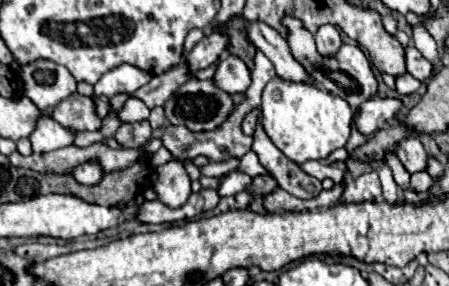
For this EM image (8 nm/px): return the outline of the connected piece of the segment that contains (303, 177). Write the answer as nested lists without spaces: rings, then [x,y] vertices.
[[[258,116],[258,124],[256,124],[256,130],[254,130],[254,136],[252,136],[254,138],[252,150],[258,156],[260,164],[268,170],[268,174],[276,178],[276,182],[282,190],[290,192],[296,198],[318,196],[318,192],[322,190],[320,180],[308,176],[292,160],[286,160],[286,156],[282,156],[282,152],[278,152],[278,148],[272,144],[272,140],[266,136],[266,132],[260,124],[262,122],[260,122],[260,116]]]

